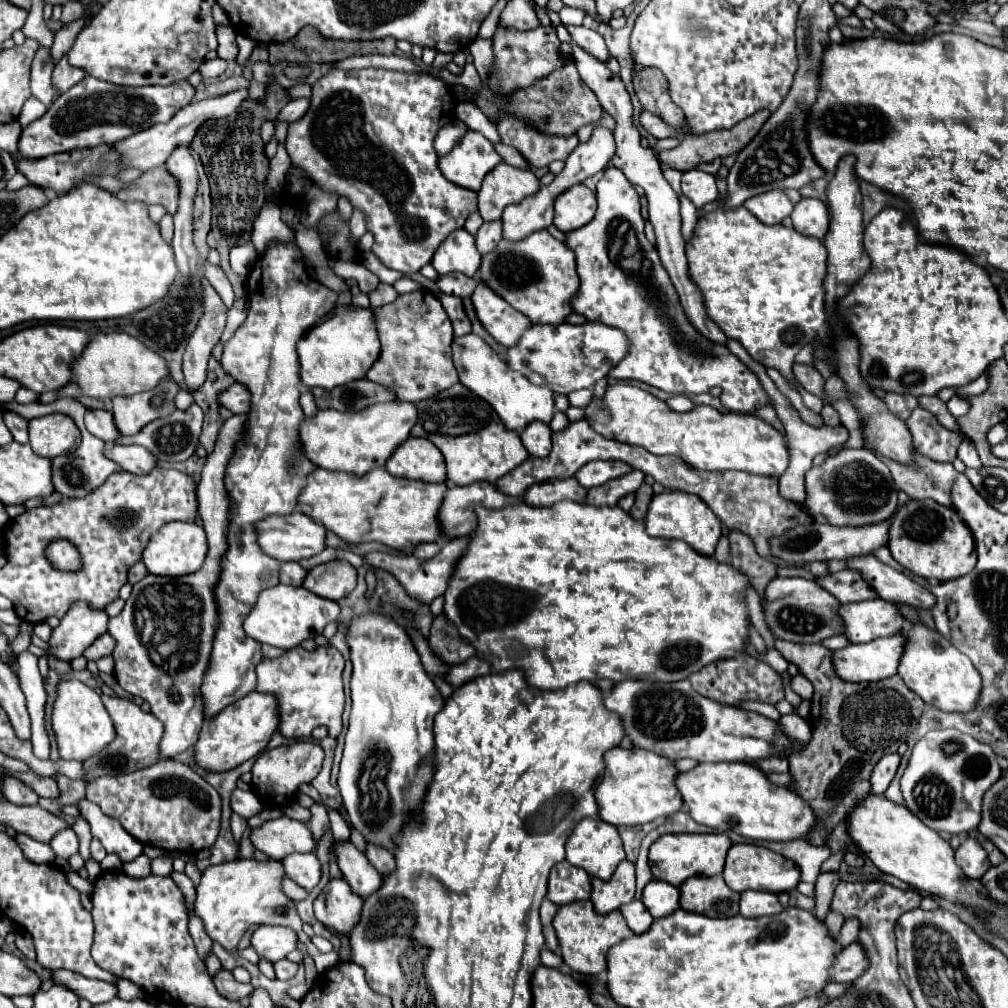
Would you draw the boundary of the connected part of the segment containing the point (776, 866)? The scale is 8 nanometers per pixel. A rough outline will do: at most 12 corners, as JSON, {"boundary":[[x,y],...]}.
{"boundary":[[733,844],[725,882],[731,890],[791,892],[797,864],[755,844]]}

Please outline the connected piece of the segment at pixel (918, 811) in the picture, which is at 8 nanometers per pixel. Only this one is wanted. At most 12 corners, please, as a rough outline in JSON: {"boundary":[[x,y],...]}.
{"boundary":[[931,730],[901,778],[929,828],[967,834],[1001,778],[997,754]]}

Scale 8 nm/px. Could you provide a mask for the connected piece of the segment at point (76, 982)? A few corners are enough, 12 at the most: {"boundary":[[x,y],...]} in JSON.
{"boundary":[[71,970],[53,972],[53,980],[71,986],[91,1004],[117,998],[117,986],[83,978]]}

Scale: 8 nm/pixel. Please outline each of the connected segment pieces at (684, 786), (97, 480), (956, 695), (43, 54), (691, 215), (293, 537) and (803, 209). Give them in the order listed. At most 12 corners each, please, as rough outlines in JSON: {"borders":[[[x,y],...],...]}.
{"borders":[[[747,762],[699,764],[693,820],[753,840],[805,838],[817,816]],[[99,438],[53,458],[53,484],[67,498],[85,498],[119,466]],[[907,626],[899,676],[927,704],[977,708],[981,674],[935,628]],[[39,48],[31,66],[31,94],[45,106],[53,102],[55,62]],[[681,194],[681,234],[691,242],[697,208],[685,194]],[[301,512],[257,522],[261,550],[281,562],[327,548]],[[801,198],[791,212],[793,228],[823,238],[829,228],[827,206]]]}

